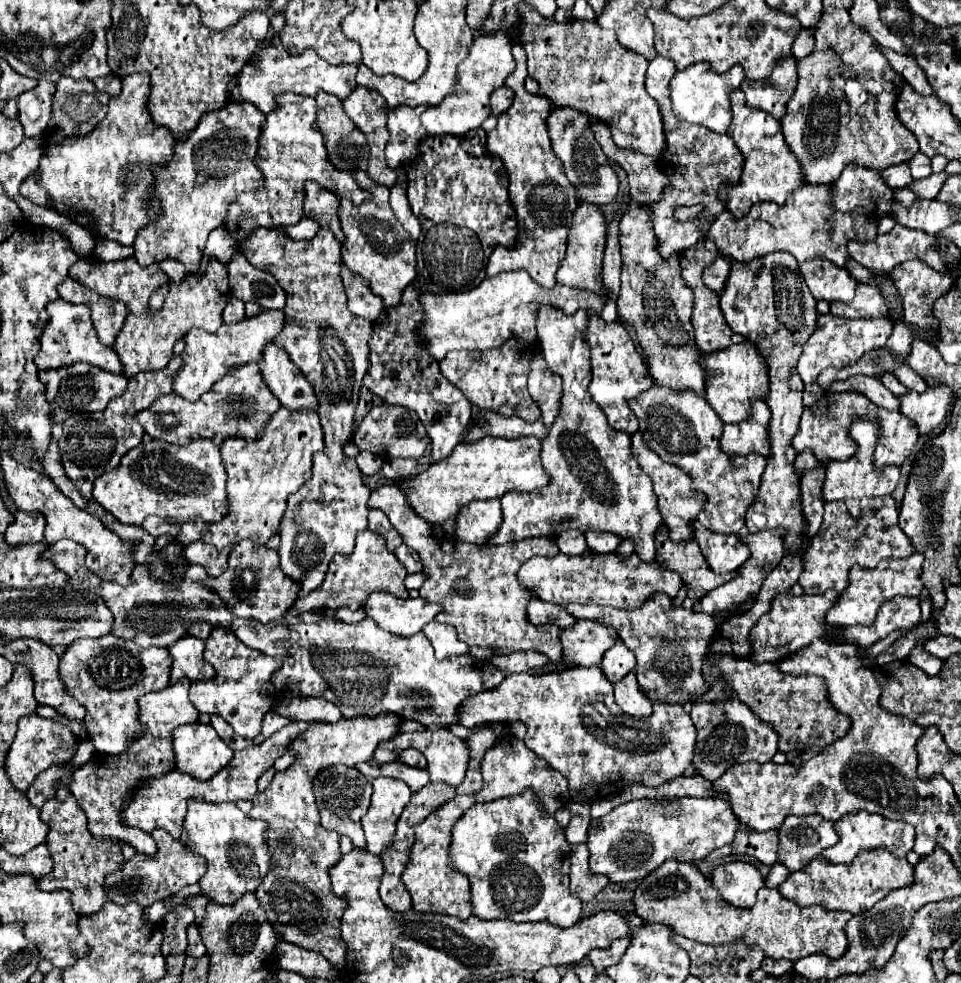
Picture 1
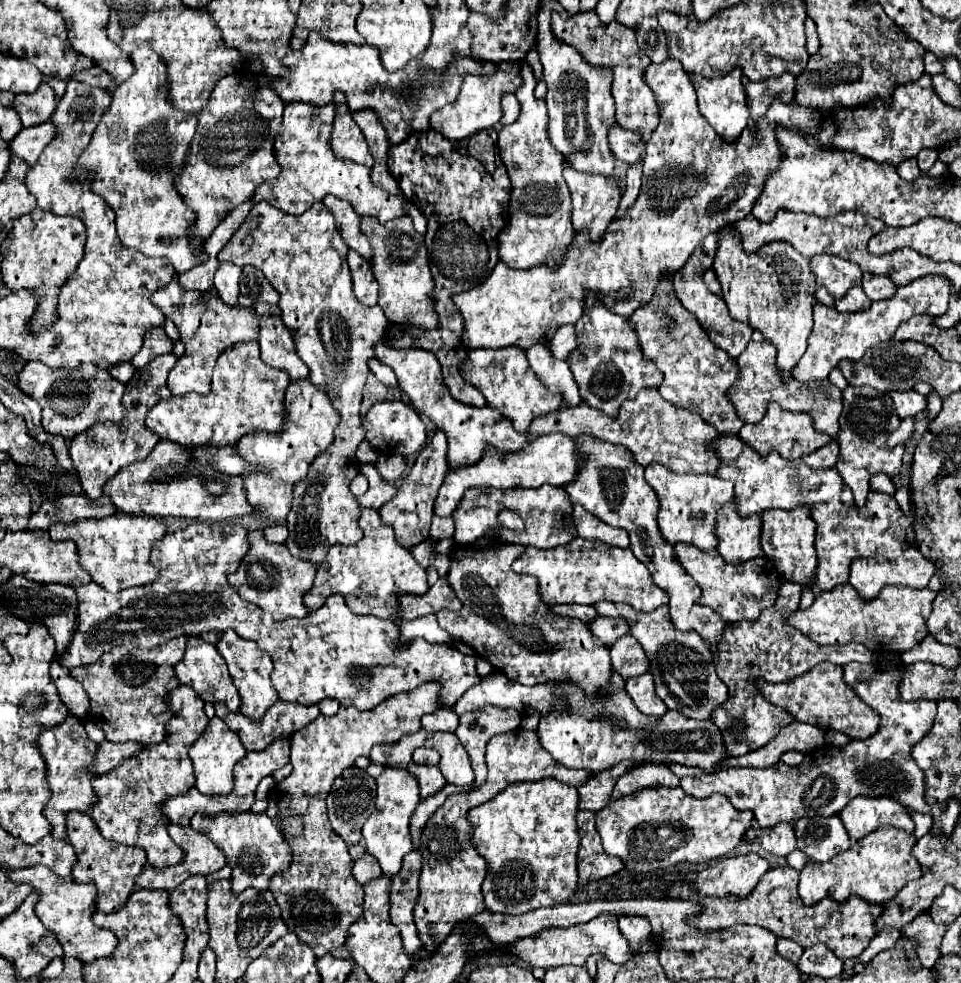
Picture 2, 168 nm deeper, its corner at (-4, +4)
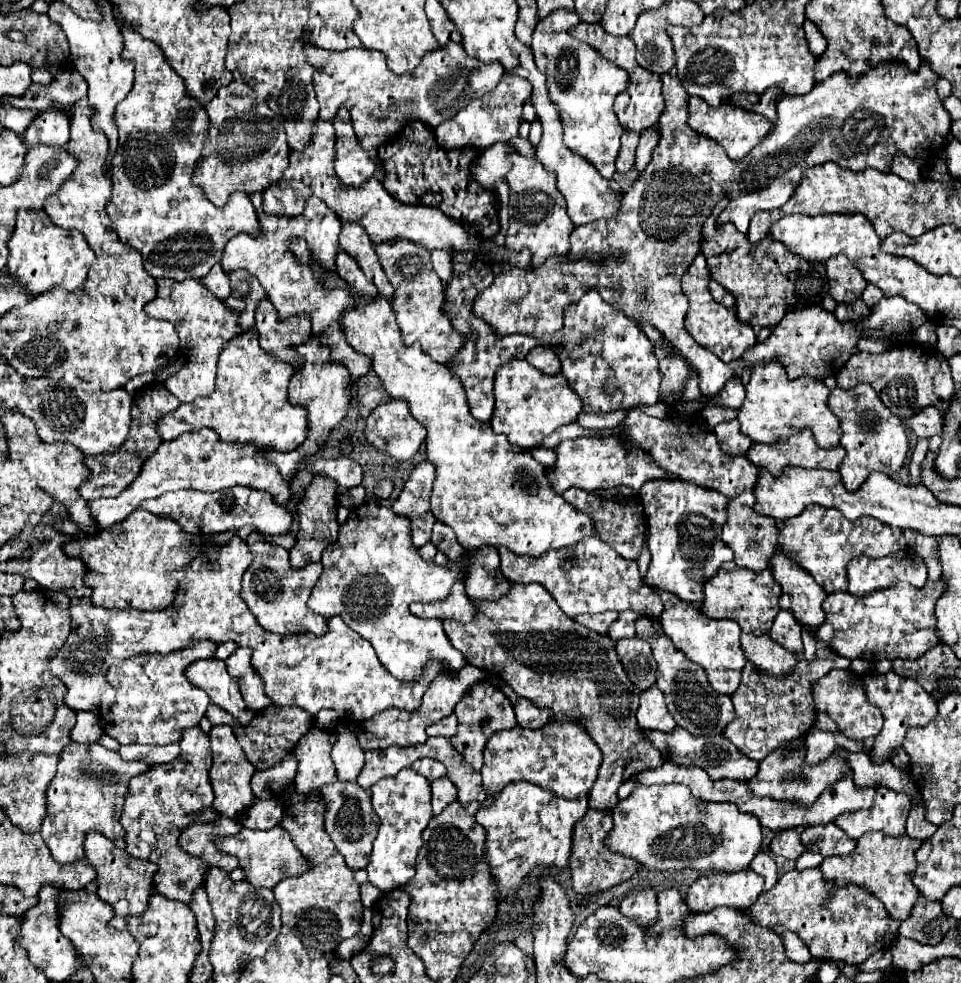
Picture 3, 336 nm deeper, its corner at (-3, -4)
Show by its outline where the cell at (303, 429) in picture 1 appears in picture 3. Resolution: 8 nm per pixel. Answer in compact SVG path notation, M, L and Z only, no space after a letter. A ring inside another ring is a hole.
M312 333L306 343L300 343L296 347L296 351L302 355L304 363L302 363L300 371L296 371L290 379L288 399L294 405L300 405L300 407L308 409L308 439L296 451L270 453L268 455L268 461L276 463L280 467L280 473L288 479L292 479L292 475L296 475L296 461L300 461L302 455L312 455L320 449L320 445L326 443L330 431L342 421L342 417L346 415L346 411L350 407L350 401L352 401L350 373L348 373L348 369L344 369L344 365L330 359L330 347L324 347L324 343L320 341L320 335Z

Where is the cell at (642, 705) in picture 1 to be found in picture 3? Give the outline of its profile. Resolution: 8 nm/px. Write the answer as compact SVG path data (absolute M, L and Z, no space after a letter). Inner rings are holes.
M658 687L642 691L636 717L638 717L640 727L646 731L648 729L652 729L652 731L674 731L676 729L676 721L668 713L664 695Z

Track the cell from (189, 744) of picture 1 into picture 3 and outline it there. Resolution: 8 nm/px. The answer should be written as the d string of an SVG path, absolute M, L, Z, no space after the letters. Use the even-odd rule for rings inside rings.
M230 725L212 727L210 743L212 743L212 757L214 757L214 763L212 763L212 769L210 769L210 783L212 783L214 793L216 793L214 809L220 811L220 815L224 815L224 817L234 819L236 815L240 815L240 813L244 813L246 809L252 807L254 793L252 793L252 787L250 787L250 779L252 779L256 769L246 759L246 755L242 751L242 747L238 745Z

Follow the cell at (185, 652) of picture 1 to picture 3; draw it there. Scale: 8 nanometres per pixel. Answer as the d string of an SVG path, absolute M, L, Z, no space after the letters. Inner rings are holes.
M216 657L200 659L186 669L186 677L192 685L206 691L214 705L224 707L228 713L240 719L240 723L250 723L250 719L254 717L254 711L246 707L242 699L238 679L228 675L224 661Z

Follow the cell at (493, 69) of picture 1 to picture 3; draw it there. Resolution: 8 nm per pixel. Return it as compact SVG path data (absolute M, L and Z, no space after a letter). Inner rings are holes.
M504 75L494 91L490 91L488 95L482 95L480 99L474 99L472 103L468 103L468 107L464 107L464 111L458 111L452 119L440 123L440 127L434 129L438 145L442 149L472 147L476 151L482 151L496 141L506 143L518 137L522 107L530 99L530 93L532 93L532 85L526 79L520 79L516 75Z

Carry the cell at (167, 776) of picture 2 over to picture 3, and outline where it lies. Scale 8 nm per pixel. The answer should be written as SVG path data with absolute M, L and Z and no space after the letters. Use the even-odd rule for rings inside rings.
M200 727L184 731L180 747L182 747L180 759L174 759L170 765L150 767L150 771L132 779L120 823L126 831L124 837L126 851L132 857L148 859L158 865L156 873L158 893L168 899L192 903L196 889L204 887L206 865L200 857L186 853L178 845L178 837L188 825L192 825L192 815L212 807L214 791L208 779L208 771L212 765L212 751L210 739Z

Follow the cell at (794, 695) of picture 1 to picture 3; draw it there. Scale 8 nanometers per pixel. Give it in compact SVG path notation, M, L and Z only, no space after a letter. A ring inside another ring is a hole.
M834 669L828 675L824 675L818 683L814 683L814 703L816 703L816 709L828 713L836 721L838 729L850 739L866 741L866 739L872 739L880 733L880 727L884 721L882 713L878 707L868 703L862 675L858 675L854 671Z

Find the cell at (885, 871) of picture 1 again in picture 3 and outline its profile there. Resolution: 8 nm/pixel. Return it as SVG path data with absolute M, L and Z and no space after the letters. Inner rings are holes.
M870 831L864 833L858 839L856 849L846 857L826 857L820 865L822 875L826 881L832 881L834 887L846 887L846 885L860 885L874 893L888 913L894 919L904 921L908 917L908 911L920 897L920 891L912 883L912 875L916 871L916 859L914 853L922 845L920 839L912 839L908 835L902 837L888 837L882 831Z

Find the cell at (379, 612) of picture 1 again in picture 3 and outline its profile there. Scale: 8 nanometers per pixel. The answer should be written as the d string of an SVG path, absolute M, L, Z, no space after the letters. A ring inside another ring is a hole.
M456 583L452 593L444 601L436 603L412 603L412 613L422 619L454 619L460 623L468 623L476 615L474 603L464 595L464 585Z

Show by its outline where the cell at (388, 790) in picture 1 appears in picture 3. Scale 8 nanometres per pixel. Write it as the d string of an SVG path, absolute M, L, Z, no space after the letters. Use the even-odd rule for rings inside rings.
M404 769L394 777L380 779L380 783L372 785L368 793L372 797L372 807L380 817L380 829L372 849L372 863L366 871L372 885L382 891L392 891L398 889L400 883L408 883L416 873L414 865L418 849L422 847L422 831L432 817L432 789L426 777L414 769Z

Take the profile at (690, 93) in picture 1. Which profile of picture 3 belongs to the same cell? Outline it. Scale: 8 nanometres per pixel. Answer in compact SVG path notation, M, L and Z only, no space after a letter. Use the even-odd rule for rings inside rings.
M690 97L690 117L688 117L688 125L694 131L698 131L700 135L706 135L706 137L714 139L718 145L722 145L724 151L726 151L726 155L732 161L744 159L774 129L774 123L770 123L762 115L752 115L750 111L740 111L740 109L728 107L728 103L722 103L720 107L714 109L714 107L708 107L708 103L704 103L704 99L696 99L696 97Z

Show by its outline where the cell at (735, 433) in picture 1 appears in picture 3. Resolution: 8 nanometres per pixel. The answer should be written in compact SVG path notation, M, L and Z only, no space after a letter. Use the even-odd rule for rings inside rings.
M804 431L786 439L784 443L776 443L772 447L764 443L754 443L752 451L748 451L748 459L756 463L756 467L766 469L770 475L780 477L786 467L806 467L806 469L830 469L836 471L842 463L846 451L844 447L822 449L814 435Z

